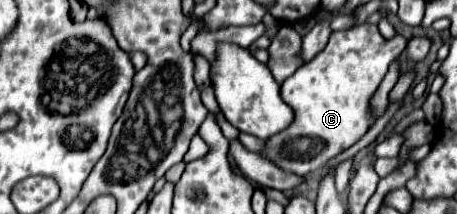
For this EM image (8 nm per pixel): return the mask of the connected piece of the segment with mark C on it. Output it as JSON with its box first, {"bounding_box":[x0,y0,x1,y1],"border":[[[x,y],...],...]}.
{"bounding_box":[261,24,407,176],"border":[[[377,24],[333,32],[327,46],[281,84],[281,98],[291,106],[293,122],[263,144],[261,156],[275,162],[283,172],[305,176],[359,142],[373,124],[369,98],[387,74],[389,64],[405,50],[405,44],[407,40],[401,34],[385,40]]]}

